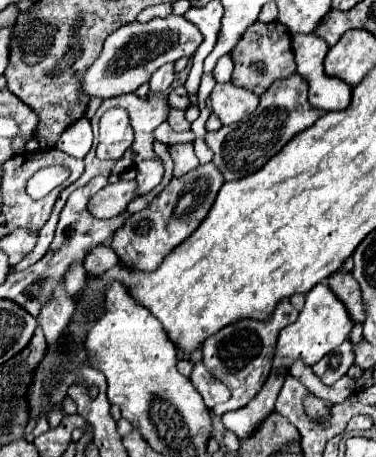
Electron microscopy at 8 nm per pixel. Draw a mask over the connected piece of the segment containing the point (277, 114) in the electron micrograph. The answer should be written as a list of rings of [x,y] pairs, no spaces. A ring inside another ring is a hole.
[[[290,74],[290,78],[274,82],[260,96],[258,110],[254,110],[244,124],[236,122],[234,126],[222,126],[220,130],[206,134],[206,144],[214,152],[212,162],[222,172],[224,180],[240,180],[250,176],[258,172],[272,156],[276,156],[294,134],[310,128],[322,114],[322,110],[308,104],[308,82],[298,74]]]

